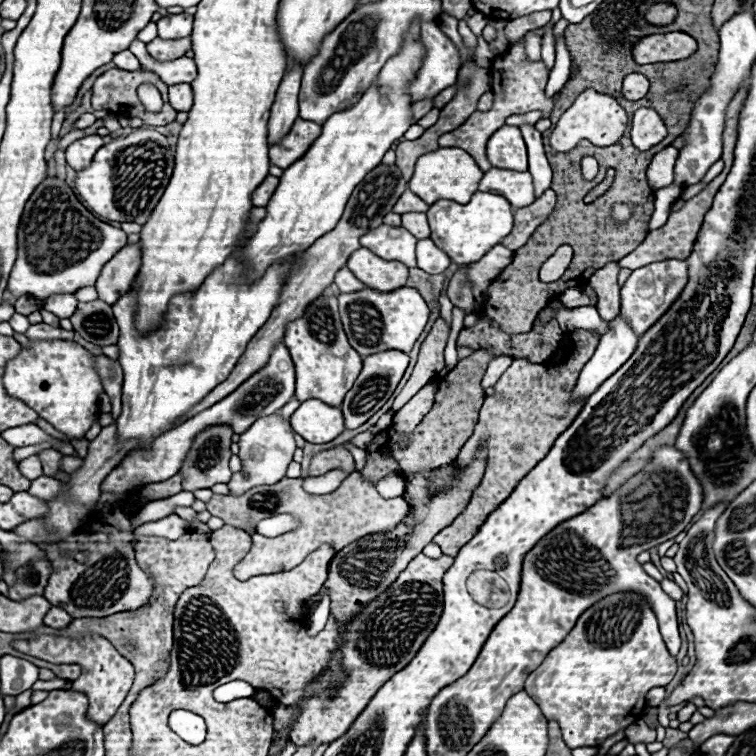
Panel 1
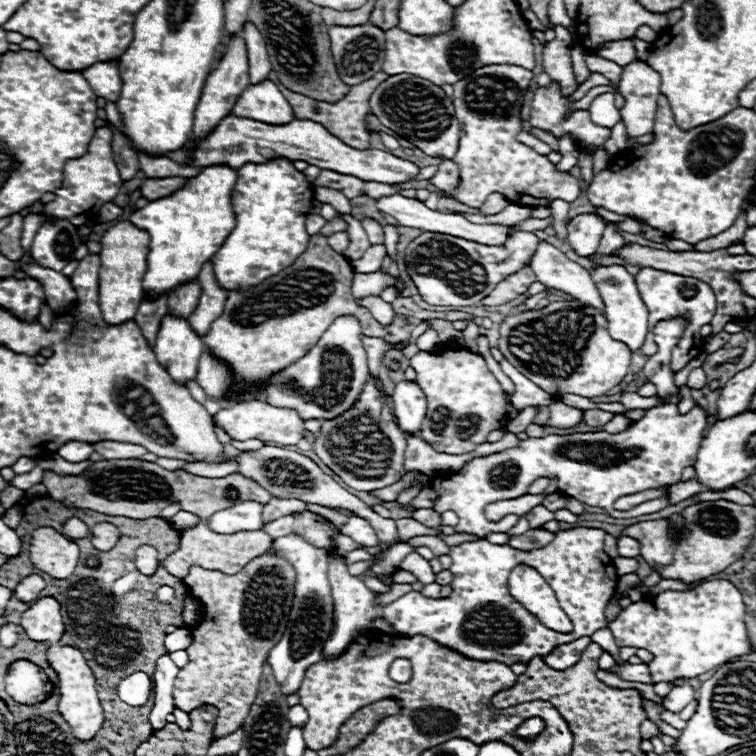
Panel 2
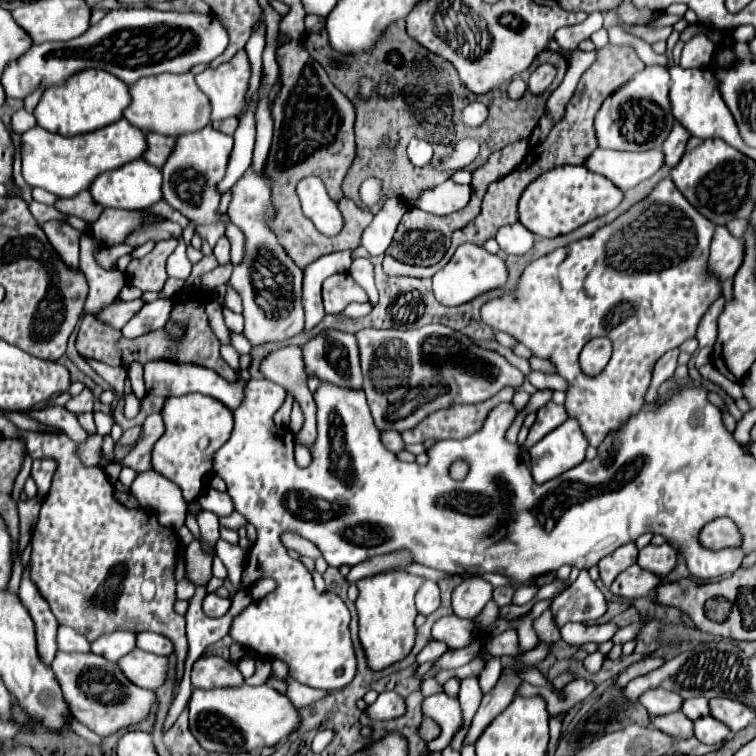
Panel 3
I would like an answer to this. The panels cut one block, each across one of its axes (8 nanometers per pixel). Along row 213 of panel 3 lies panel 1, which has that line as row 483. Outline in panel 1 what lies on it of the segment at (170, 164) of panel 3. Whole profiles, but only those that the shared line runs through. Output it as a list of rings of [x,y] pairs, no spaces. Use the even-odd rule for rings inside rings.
[[[214,424],[214,426],[208,426],[206,430],[202,430],[194,440],[192,440],[192,446],[182,462],[182,468],[180,468],[180,476],[182,476],[182,490],[188,490],[188,492],[196,492],[200,488],[212,488],[214,484],[220,484],[220,482],[228,482],[232,472],[228,468],[228,460],[232,456],[230,452],[230,446],[232,446],[232,426],[228,424]]]

